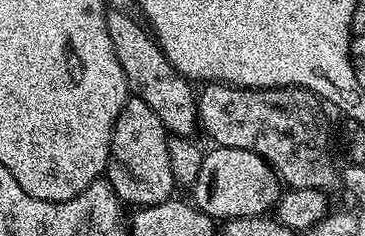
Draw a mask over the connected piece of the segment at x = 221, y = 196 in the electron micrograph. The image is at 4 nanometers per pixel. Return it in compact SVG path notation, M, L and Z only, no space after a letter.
M216 146L205 153L202 172L198 172L198 180L192 183L190 193L196 209L213 219L227 220L238 216L259 218L267 215L279 202L282 183L280 175L262 156L242 148Z

